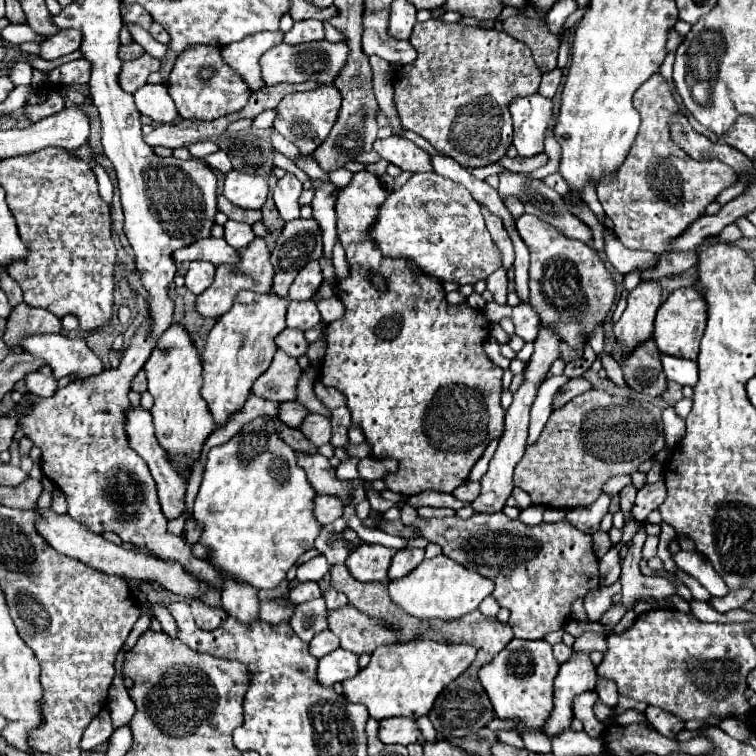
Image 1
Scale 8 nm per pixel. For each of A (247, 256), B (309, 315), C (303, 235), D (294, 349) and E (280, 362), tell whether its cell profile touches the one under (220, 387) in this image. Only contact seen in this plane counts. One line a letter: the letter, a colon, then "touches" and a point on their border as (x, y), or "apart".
A: touches (236, 296)
B: touches (285, 314)
C: touches (278, 295)
D: touches (276, 336)
E: touches (263, 372)

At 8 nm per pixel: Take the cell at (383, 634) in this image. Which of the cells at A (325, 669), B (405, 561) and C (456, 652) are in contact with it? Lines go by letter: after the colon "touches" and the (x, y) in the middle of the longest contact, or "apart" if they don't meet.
A: touches (349, 650)
B: apart
C: touches (382, 645)

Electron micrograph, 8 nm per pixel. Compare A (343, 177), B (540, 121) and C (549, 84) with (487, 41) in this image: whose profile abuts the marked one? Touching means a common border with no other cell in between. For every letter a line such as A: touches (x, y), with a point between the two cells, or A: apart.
A: apart
B: touches (510, 113)
C: touches (539, 82)

